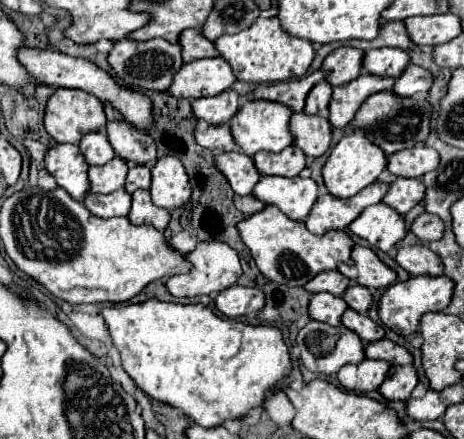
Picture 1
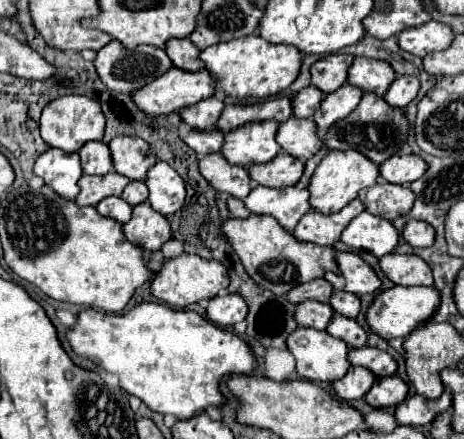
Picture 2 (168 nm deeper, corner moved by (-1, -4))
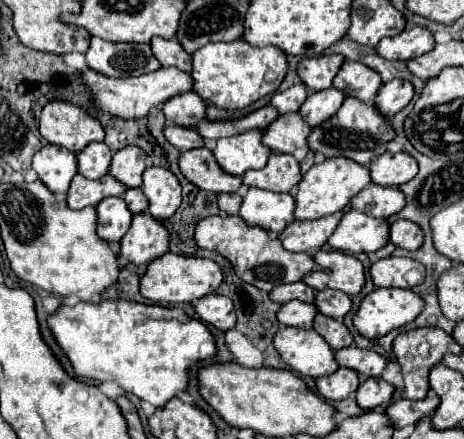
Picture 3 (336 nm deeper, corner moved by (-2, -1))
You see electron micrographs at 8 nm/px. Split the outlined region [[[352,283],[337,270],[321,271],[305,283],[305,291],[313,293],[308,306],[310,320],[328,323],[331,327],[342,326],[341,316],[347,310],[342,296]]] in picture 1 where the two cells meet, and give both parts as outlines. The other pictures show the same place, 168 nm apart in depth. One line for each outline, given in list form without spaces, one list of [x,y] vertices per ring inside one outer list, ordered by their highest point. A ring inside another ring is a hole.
[[[337,270],[321,271],[318,275],[315,275],[313,279],[305,283],[305,291],[309,291],[313,294],[326,292],[330,295],[342,297],[345,289],[350,287],[353,281],[347,279],[339,273]]]
[[[326,292],[315,293],[309,301],[308,313],[310,320],[328,323],[331,327],[339,327],[341,316],[347,310],[347,303],[342,297]]]

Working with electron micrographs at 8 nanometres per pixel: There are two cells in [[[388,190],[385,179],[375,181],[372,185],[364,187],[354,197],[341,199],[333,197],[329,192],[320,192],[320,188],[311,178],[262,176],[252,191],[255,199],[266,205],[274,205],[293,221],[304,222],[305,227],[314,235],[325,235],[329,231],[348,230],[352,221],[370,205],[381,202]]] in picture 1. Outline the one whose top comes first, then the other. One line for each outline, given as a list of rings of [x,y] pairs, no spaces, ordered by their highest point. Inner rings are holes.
[[[262,176],[252,191],[255,199],[274,205],[293,221],[304,222],[316,203],[320,188],[311,178]]]
[[[385,179],[375,181],[364,187],[354,197],[341,199],[333,197],[329,192],[318,194],[304,225],[314,235],[325,235],[329,231],[348,230],[352,221],[370,205],[381,202],[388,190]]]

